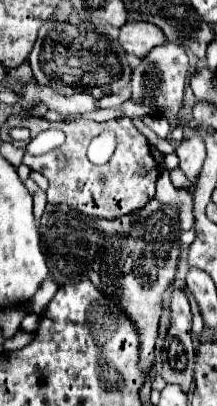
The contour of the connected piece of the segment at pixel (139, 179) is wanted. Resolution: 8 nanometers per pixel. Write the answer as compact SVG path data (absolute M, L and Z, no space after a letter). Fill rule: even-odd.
M123 116L119 120L111 120L107 124L97 124L93 120L71 120L71 122L57 122L67 134L67 140L55 148L53 152L31 156L25 152L23 164L29 166L33 172L41 172L49 180L49 202L65 202L73 208L79 208L83 214L99 216L99 218L119 218L125 214L133 214L143 208L155 196L155 182L161 174L159 164L155 162L147 138L133 126L133 122ZM105 128L113 130L117 136L117 148L107 164L93 164L87 158L89 142L101 134ZM65 152L69 158L69 166L65 170L57 168L57 154ZM99 176L105 176L105 182L99 182Z

